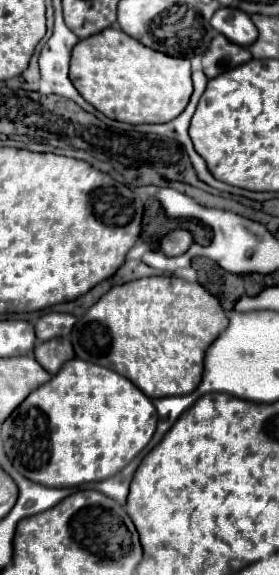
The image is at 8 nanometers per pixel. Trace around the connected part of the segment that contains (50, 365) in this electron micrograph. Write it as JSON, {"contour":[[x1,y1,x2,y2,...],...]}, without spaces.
{"contour":[[51,339,47,343,39,343,35,347,33,355,39,361,39,365,45,371,49,371,51,375,55,375,65,361,69,361,69,359,75,357,69,339]]}

